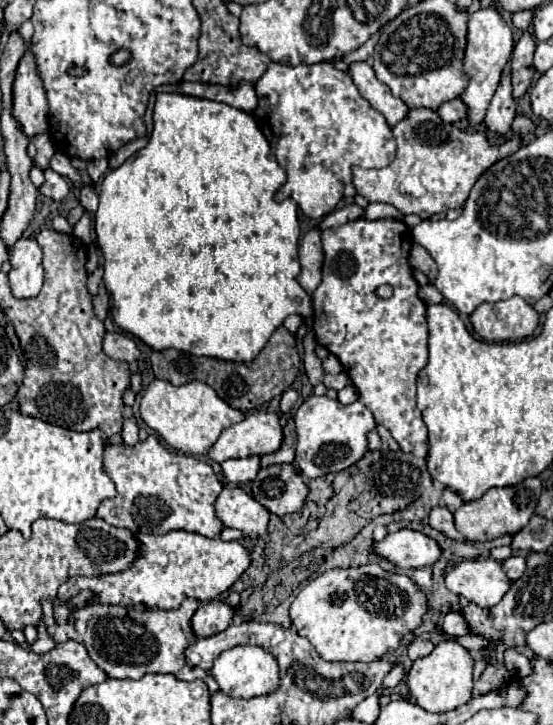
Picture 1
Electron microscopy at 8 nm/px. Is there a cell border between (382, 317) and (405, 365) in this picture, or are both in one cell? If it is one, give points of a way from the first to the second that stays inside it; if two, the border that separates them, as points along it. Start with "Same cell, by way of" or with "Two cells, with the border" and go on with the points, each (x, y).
Same cell, by way of (405, 364)

